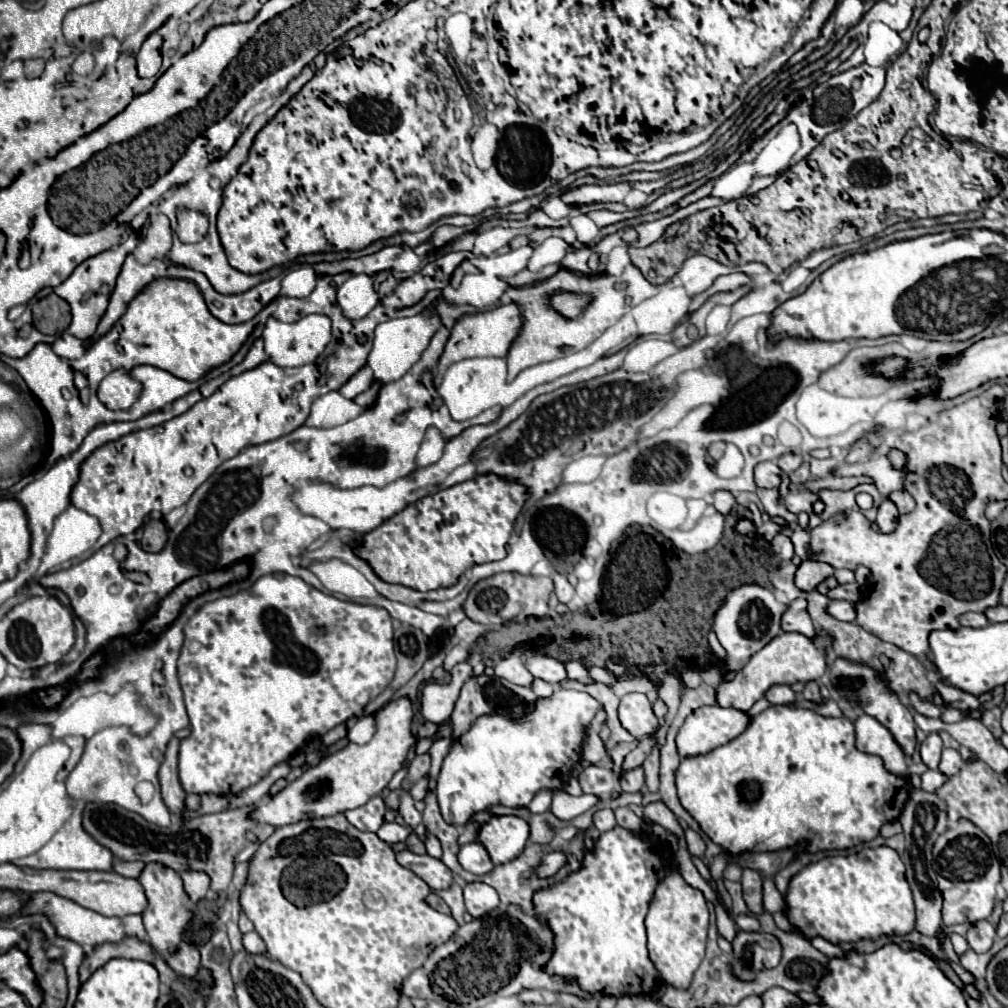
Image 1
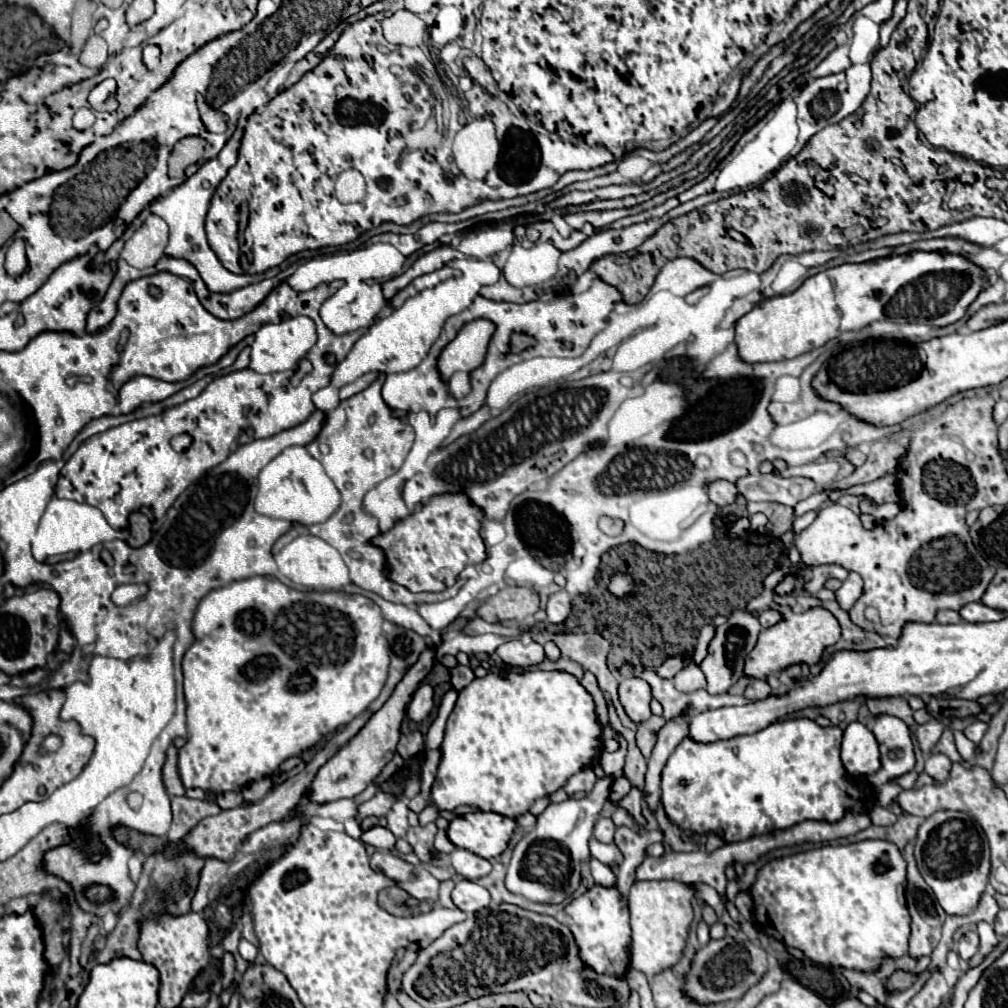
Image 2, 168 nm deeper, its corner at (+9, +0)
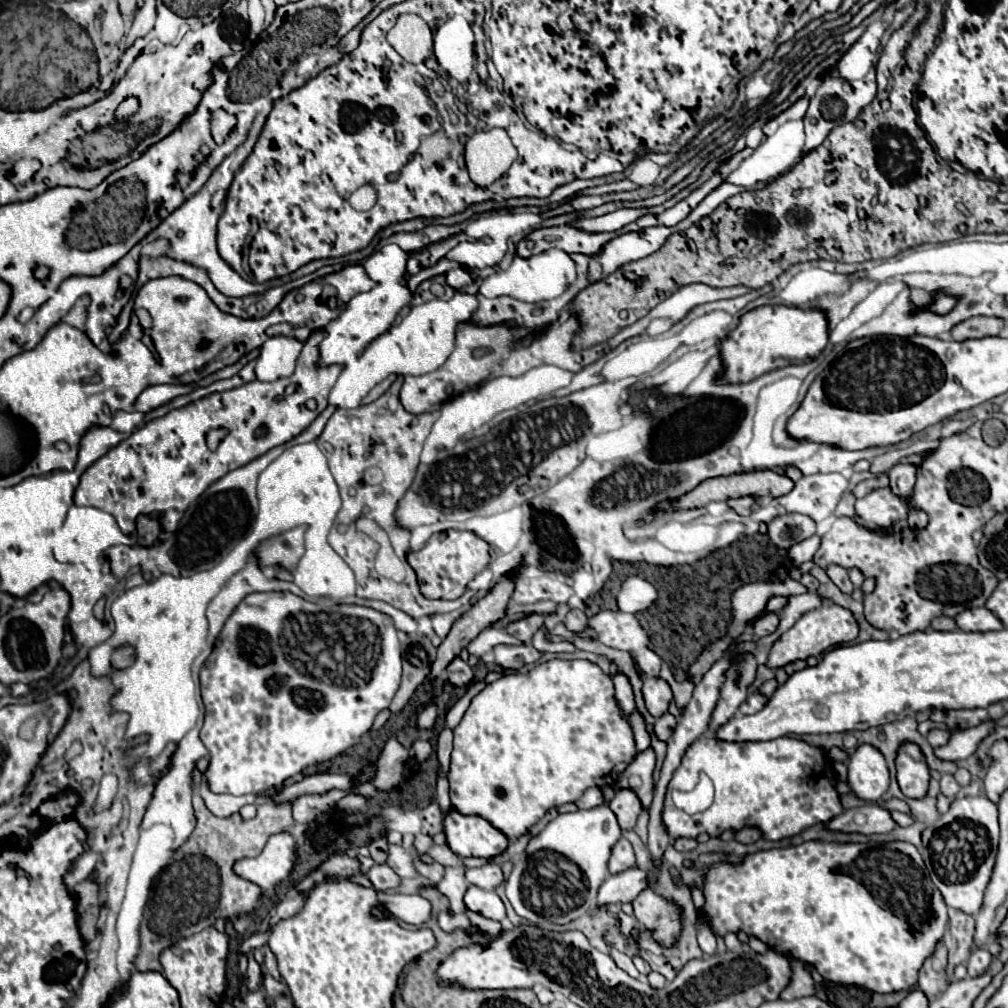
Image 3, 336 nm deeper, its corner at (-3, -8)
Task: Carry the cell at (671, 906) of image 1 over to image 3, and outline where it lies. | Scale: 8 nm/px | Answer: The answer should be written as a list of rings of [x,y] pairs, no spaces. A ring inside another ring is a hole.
[[[643,889],[633,899],[635,919],[653,931],[653,937],[665,945],[671,947],[679,939],[681,931],[681,915],[677,905],[669,905],[669,901],[661,899],[653,889]]]

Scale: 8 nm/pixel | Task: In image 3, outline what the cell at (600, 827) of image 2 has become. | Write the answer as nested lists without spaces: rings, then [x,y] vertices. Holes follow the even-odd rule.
[[[619,839],[611,851],[611,859],[609,859],[609,873],[611,875],[617,875],[621,871],[627,871],[635,867],[635,853],[633,853],[633,847],[627,839]]]

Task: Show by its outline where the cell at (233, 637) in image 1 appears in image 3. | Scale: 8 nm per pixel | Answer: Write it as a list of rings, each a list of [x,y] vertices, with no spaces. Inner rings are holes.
[[[253,593],[247,595],[233,615],[227,619],[211,657],[205,661],[201,669],[201,695],[205,705],[205,723],[201,729],[201,741],[209,751],[209,771],[207,781],[213,793],[229,793],[229,795],[247,795],[259,793],[271,787],[281,785],[285,779],[301,773],[307,765],[317,765],[329,761],[355,743],[371,729],[373,719],[379,711],[387,709],[395,691],[399,689],[401,681],[401,647],[397,639],[397,629],[389,615],[379,613],[369,607],[359,605],[327,605],[327,603],[313,603],[305,601],[293,593]]]

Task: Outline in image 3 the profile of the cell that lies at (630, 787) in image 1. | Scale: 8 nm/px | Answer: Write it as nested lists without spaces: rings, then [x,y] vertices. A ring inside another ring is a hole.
[[[619,789],[615,793],[615,797],[609,801],[609,807],[615,813],[615,817],[619,821],[619,827],[623,831],[635,827],[635,821],[641,813],[641,801],[637,799],[637,795],[633,795],[633,791]]]

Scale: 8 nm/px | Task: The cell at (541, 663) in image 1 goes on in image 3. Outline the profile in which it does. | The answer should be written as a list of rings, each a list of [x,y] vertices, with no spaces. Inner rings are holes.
[[[497,645],[493,647],[495,663],[503,669],[519,669],[523,663],[535,663],[541,653],[533,645]]]

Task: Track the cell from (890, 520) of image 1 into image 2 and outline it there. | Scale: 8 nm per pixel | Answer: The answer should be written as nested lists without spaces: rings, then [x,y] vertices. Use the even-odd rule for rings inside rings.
[[[885,475],[877,481],[865,483],[865,485],[857,485],[849,489],[855,495],[863,495],[875,501],[875,505],[883,505],[883,503],[899,503],[899,495],[897,495],[897,487],[895,487],[895,475]]]

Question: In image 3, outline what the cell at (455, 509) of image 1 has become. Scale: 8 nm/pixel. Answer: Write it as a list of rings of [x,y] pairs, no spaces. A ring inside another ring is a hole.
[[[447,529],[447,531],[431,535],[431,539],[427,541],[427,545],[421,551],[409,553],[407,561],[415,569],[415,573],[419,577],[421,593],[425,597],[457,599],[463,595],[467,583],[489,565],[489,543],[469,531]]]

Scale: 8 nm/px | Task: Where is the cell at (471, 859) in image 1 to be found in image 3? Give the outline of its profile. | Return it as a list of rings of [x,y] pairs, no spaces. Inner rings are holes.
[[[487,863],[487,865],[477,867],[477,869],[467,869],[467,881],[471,885],[481,887],[481,889],[493,891],[497,885],[503,883],[503,873],[501,873],[499,865]]]

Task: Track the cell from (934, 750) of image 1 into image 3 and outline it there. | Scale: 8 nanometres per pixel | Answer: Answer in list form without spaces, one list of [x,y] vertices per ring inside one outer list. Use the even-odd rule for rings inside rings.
[[[931,729],[929,735],[927,735],[927,741],[931,747],[941,747],[949,741],[951,737],[951,731],[943,731],[943,729]]]

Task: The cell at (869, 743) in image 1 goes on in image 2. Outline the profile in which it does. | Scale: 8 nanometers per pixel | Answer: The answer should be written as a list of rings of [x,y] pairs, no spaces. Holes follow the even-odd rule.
[[[859,721],[847,725],[843,733],[841,761],[851,775],[873,775],[881,769],[881,753],[871,729]]]

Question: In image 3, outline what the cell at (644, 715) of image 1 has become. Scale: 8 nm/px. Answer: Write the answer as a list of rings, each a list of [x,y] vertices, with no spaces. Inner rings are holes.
[[[647,677],[643,683],[643,697],[645,697],[649,713],[653,717],[661,717],[663,713],[667,713],[669,701],[673,699],[673,693],[671,693],[671,687],[665,679]]]

